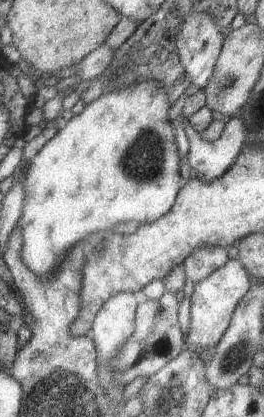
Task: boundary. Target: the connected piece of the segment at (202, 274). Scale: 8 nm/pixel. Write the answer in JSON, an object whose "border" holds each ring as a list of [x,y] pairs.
{"border":[[[200,248],[184,260],[186,280],[193,284],[201,282],[207,276],[211,276],[215,270],[221,268],[230,258],[227,255],[228,248]]]}

